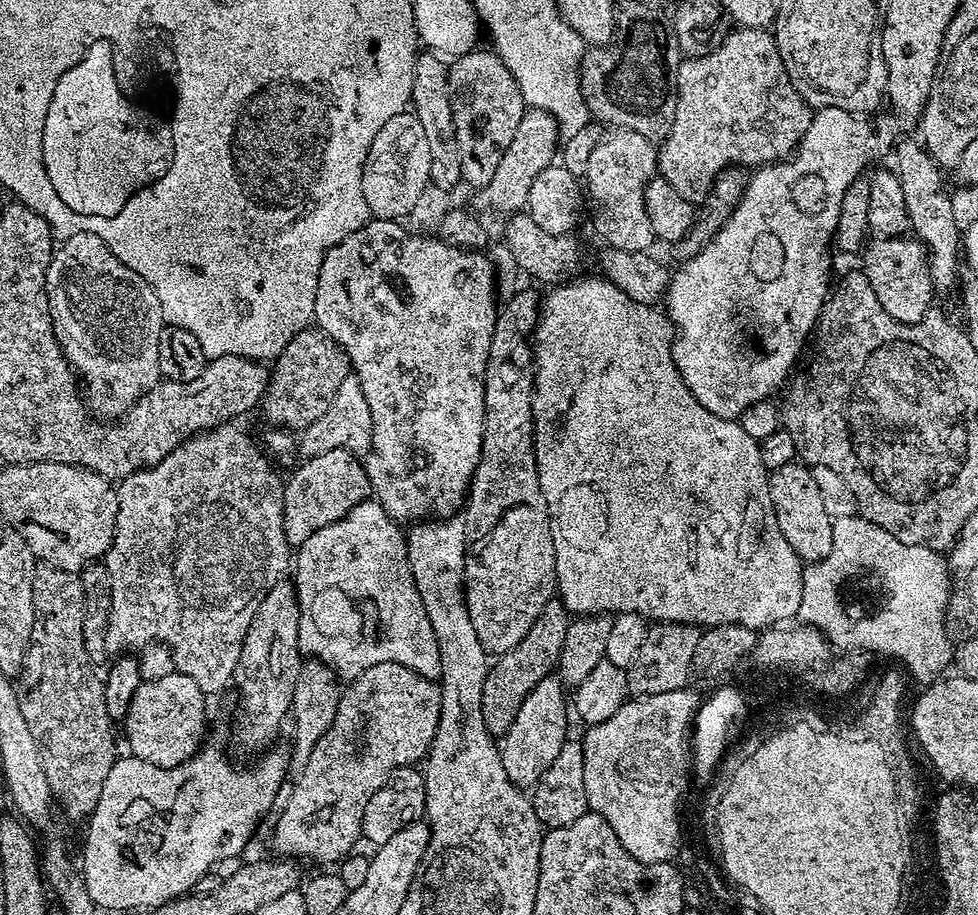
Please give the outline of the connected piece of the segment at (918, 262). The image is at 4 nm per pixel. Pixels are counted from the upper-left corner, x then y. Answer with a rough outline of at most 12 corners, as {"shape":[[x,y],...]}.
{"shape":[[874,240],[862,270],[882,310],[903,324],[933,307],[927,248]]}

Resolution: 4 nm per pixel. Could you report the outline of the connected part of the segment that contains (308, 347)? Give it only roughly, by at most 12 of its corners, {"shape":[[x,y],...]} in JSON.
{"shape":[[315,326],[270,368],[258,405],[276,430],[309,428],[350,374]]}

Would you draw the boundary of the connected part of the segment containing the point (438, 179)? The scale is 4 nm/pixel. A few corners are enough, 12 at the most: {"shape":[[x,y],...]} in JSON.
{"shape":[[417,55],[410,108],[430,149],[431,187],[462,180],[448,68]]}

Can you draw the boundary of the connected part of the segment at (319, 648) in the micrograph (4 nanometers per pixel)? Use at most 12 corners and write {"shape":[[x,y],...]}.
{"shape":[[376,499],[294,552],[305,657],[344,682],[442,658]]}

